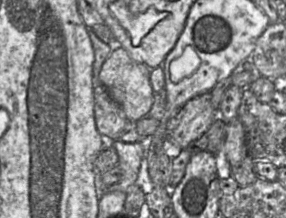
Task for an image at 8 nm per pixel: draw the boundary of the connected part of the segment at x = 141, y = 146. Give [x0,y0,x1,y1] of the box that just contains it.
[106,136,152,192]

